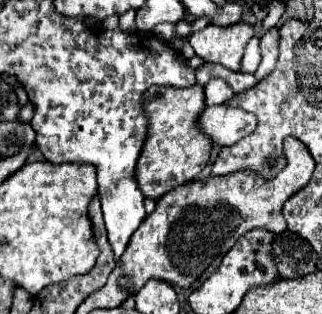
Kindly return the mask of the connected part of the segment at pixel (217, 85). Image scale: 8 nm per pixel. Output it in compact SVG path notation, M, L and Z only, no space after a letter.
M210 80L204 86L204 96L206 96L206 106L216 106L216 104L224 104L234 94L224 80Z

